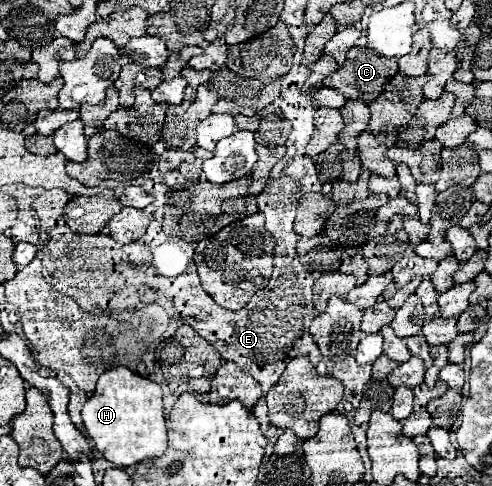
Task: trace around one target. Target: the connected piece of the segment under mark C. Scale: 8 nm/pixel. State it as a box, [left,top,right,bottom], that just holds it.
[324,52,398,102]

